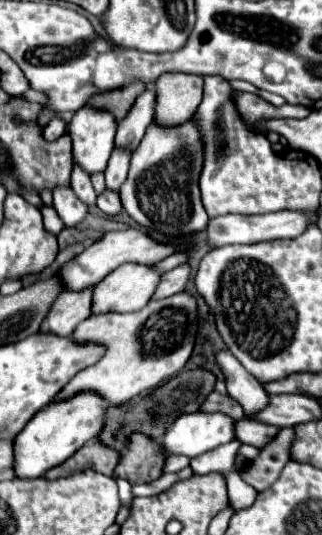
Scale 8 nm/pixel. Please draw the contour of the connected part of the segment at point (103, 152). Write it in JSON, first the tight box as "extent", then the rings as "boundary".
{"extent":[69,108,115,176],"boundary":[[[79,108],[69,124],[73,140],[73,164],[81,166],[89,176],[103,172],[113,152],[115,120],[107,112]]]}

